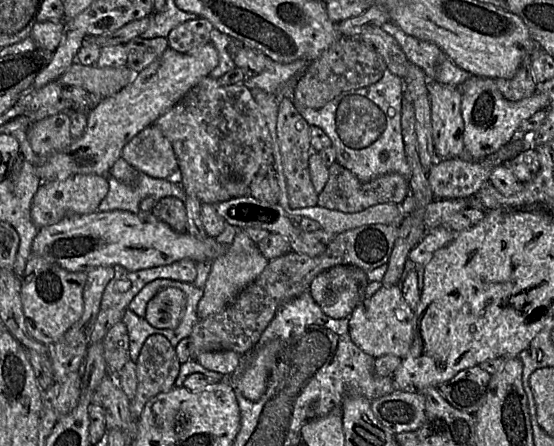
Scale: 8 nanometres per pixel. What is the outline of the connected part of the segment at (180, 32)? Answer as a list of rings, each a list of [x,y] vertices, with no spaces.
[[[202,17],[188,20],[175,27],[167,36],[169,48],[188,53],[211,42],[213,25]]]

